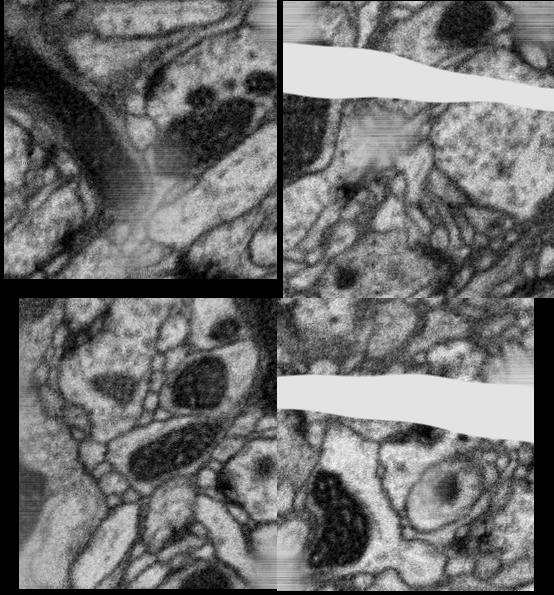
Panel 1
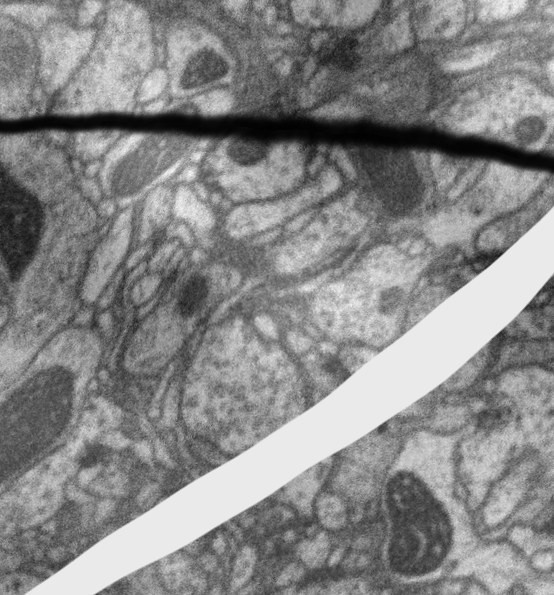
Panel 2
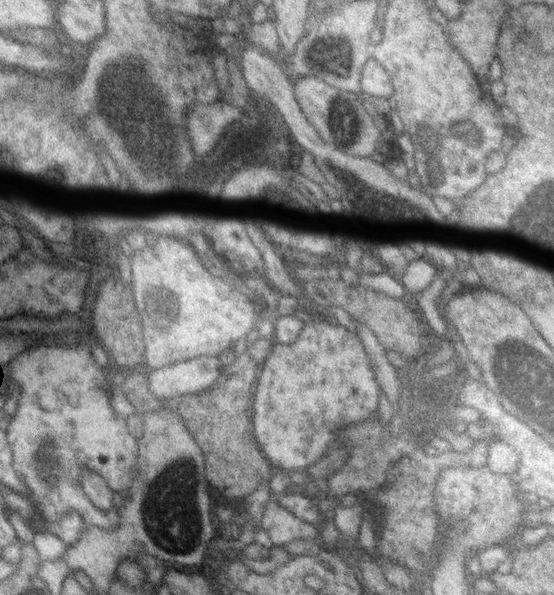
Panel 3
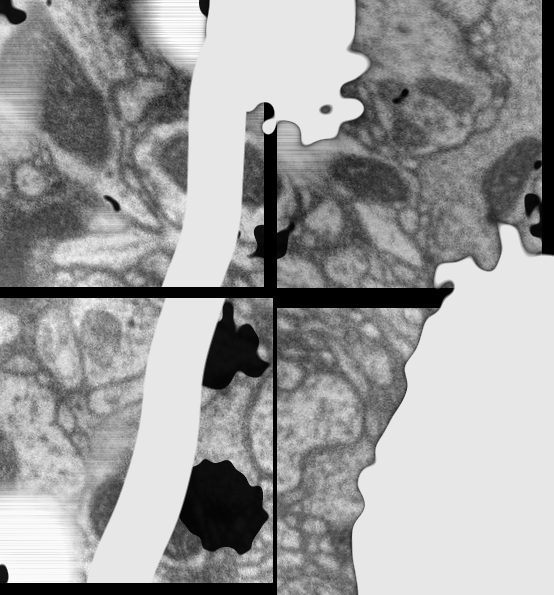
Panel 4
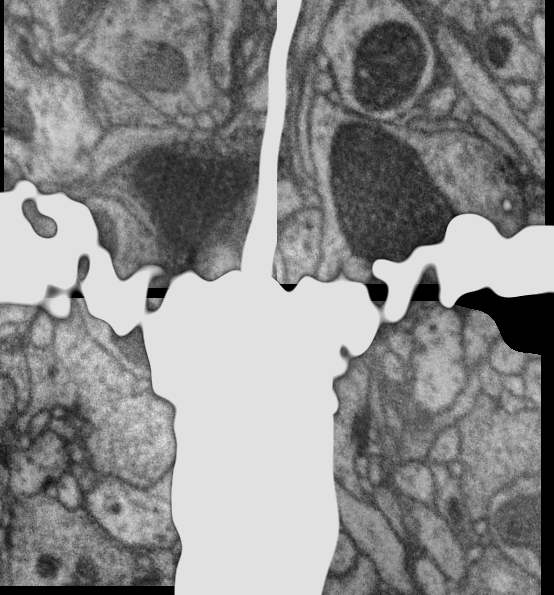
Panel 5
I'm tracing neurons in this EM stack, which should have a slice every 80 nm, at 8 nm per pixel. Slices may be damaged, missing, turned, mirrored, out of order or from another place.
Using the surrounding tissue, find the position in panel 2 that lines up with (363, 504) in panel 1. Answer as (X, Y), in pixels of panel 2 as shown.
(439, 506)

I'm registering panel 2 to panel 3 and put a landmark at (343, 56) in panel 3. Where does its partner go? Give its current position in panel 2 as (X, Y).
(188, 63)

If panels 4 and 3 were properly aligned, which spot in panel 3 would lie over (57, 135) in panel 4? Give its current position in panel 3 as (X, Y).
(137, 172)

